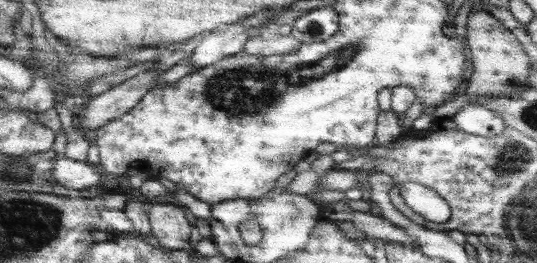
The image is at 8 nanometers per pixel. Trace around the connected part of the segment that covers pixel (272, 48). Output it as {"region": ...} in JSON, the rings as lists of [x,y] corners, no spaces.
{"region":[[[271,24],[263,26],[257,34],[247,38],[242,51],[257,56],[278,56],[292,54],[301,43],[289,35],[280,35],[277,32],[278,25]]]}

